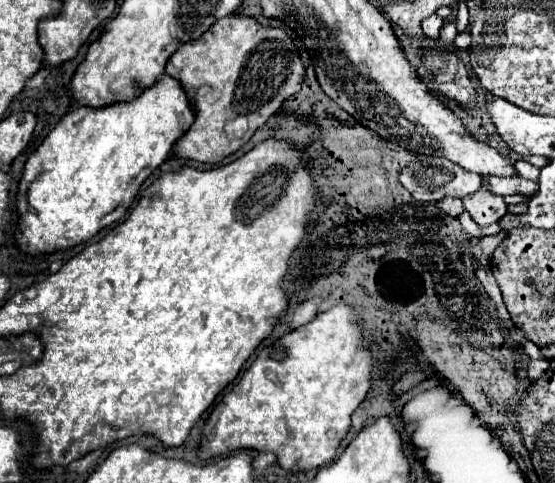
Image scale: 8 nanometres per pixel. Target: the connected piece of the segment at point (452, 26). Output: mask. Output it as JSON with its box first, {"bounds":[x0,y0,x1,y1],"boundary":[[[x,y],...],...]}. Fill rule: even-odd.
{"bounds":[440,19,457,45],"boundary":[[[456,19],[443,25],[440,37],[446,45],[451,45],[457,35]]]}

